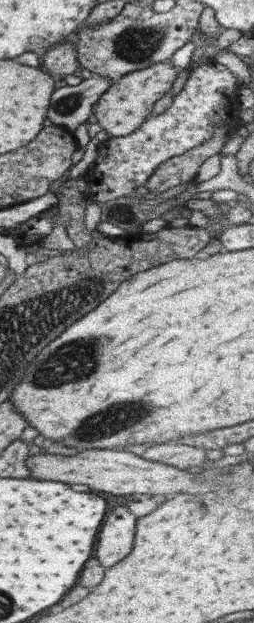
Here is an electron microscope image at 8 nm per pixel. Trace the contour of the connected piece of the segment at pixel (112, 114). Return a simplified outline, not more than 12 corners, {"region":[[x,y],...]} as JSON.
{"region":[[153,63],[123,74],[96,99],[110,138],[126,137],[170,91],[178,69]]}

